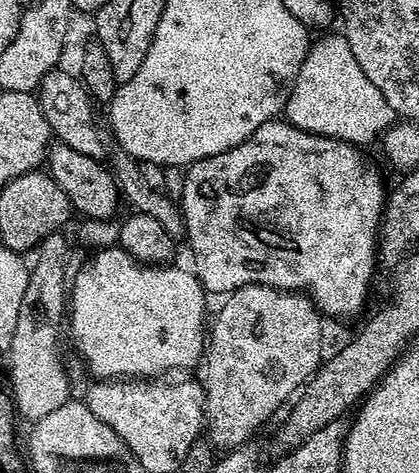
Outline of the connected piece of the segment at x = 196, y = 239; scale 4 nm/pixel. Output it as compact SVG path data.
M279 117L276 119L270 119L264 125L260 125L260 129L256 129L256 133L252 133L245 139L240 145L235 147L229 147L224 153L216 153L212 157L207 159L201 159L195 163L190 164L185 168L184 191L180 200L180 208L183 215L186 218L186 237L188 242L190 241L190 251L194 254L194 264L192 264L192 270L195 275L198 276L198 280L201 281L203 287L207 292L214 293L214 291L222 291L221 293L229 293L234 291L238 287L247 287L253 283L263 283L266 287L279 287L282 291L297 291L304 295L309 295L310 299L314 302L315 307L323 316L329 317L329 315L335 315L338 319L350 319L353 315L358 315L362 311L362 306L366 303L366 298L370 295L370 282L374 279L374 263L379 262L378 257L378 228L382 226L382 212L386 206L386 196L388 194L388 187L382 184L382 175L361 155L359 148L353 143L345 143L343 139L333 139L327 135L317 135L311 131L305 131L304 129L297 127L290 123L285 118Z

